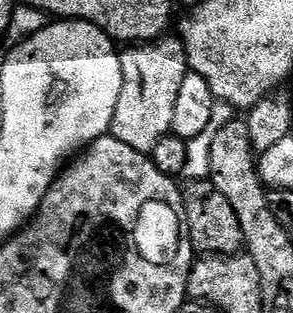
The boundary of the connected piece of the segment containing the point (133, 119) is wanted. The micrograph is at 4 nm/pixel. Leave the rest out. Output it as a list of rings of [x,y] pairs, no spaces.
[[[166,34],[159,40],[134,44],[121,52],[121,65],[123,66],[123,90],[119,94],[119,102],[115,106],[111,135],[119,138],[119,142],[127,142],[127,146],[131,146],[131,150],[149,154],[160,139],[170,135],[173,127],[175,102],[179,89],[181,89],[183,78],[191,71],[189,59],[185,53],[185,42],[176,35]]]

